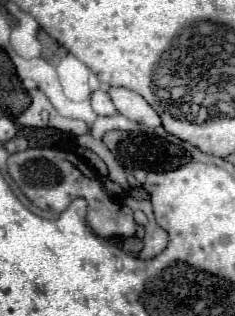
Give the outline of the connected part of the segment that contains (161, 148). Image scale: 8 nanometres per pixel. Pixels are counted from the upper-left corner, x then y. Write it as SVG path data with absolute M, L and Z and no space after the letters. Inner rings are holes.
M110 131L102 141L126 169L164 173L180 167L182 155L186 155L180 145L140 131Z

